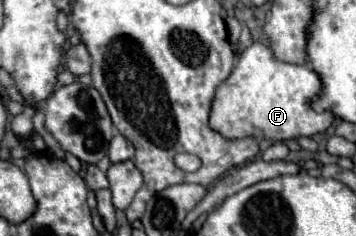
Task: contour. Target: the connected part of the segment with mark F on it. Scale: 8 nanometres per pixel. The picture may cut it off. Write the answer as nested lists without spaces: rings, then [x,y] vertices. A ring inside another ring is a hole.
[[[256,41],[248,49],[244,49],[226,81],[222,81],[216,89],[216,95],[212,99],[210,107],[210,119],[208,125],[212,131],[220,133],[226,139],[242,139],[242,137],[258,137],[260,139],[272,139],[272,141],[290,141],[300,137],[312,137],[318,133],[324,133],[332,123],[332,113],[316,113],[310,107],[310,101],[320,93],[320,77],[308,67],[308,65],[290,65],[274,59],[272,49]]]

